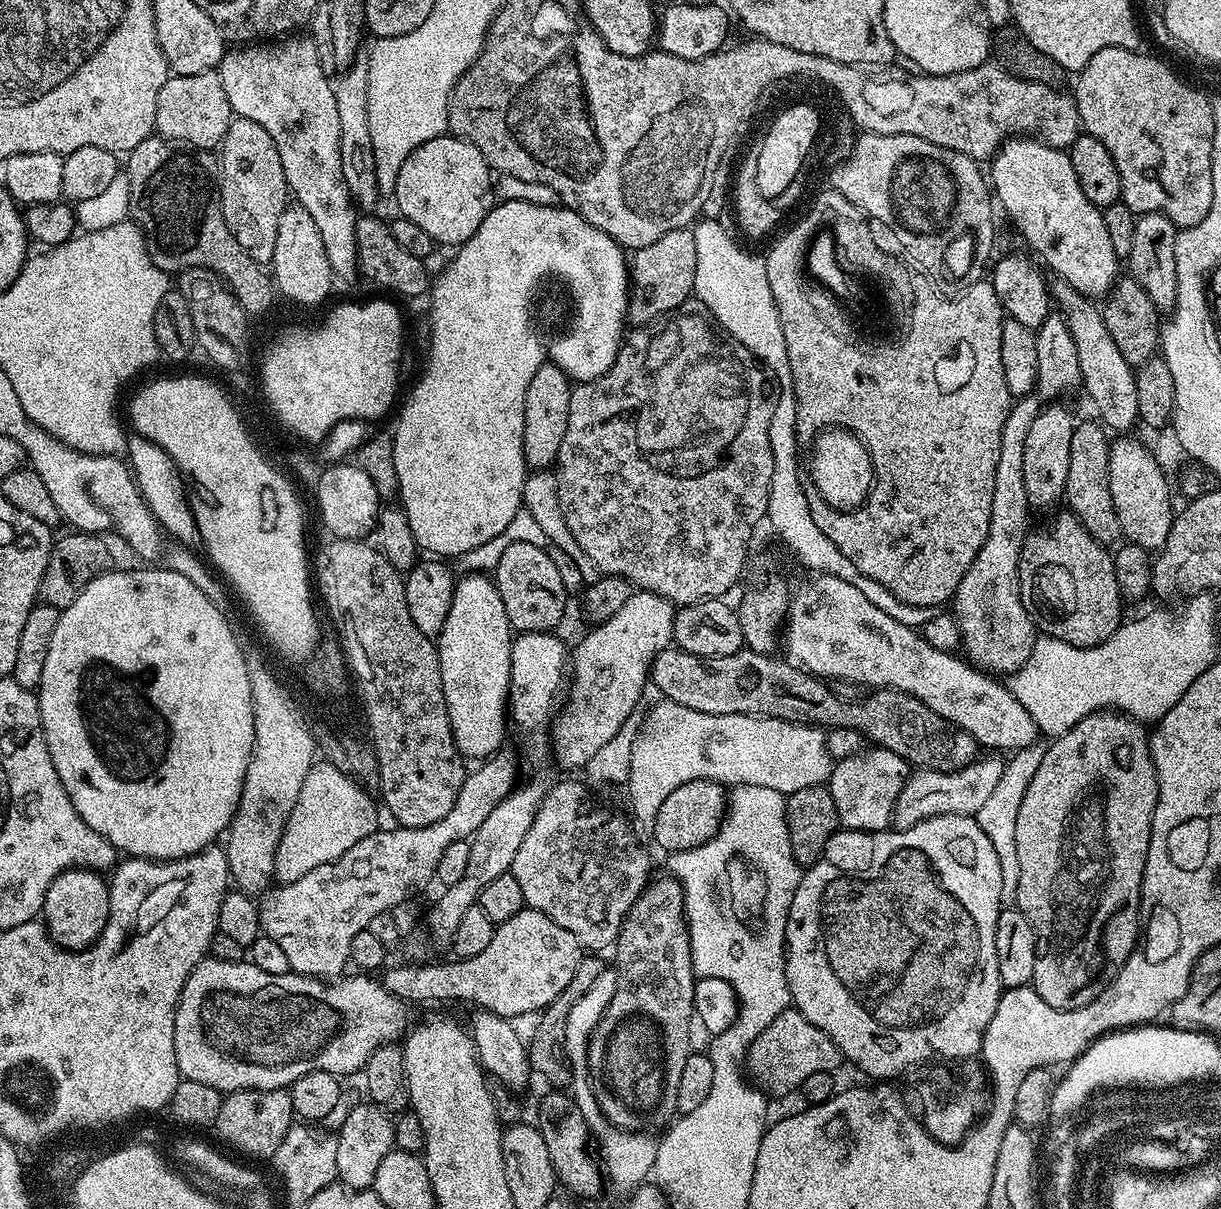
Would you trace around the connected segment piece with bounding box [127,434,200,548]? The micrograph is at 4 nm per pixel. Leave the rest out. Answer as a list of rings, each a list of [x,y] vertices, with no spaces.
[[[139,434],[129,437],[127,455],[133,480],[139,486],[143,500],[154,514],[161,529],[171,539],[173,537],[177,545],[184,548],[195,547],[199,543],[200,532],[197,530],[192,505],[188,501],[185,481],[178,472],[176,464],[161,447]]]

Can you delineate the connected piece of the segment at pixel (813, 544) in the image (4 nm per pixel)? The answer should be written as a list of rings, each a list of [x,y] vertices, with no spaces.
[[[700,218],[695,221],[694,250],[698,250],[698,266],[696,267],[695,299],[701,300],[716,319],[717,324],[733,336],[742,346],[746,346],[761,361],[769,373],[780,379],[780,388],[784,393],[780,401],[775,401],[770,426],[770,450],[774,454],[774,478],[770,486],[768,499],[767,523],[784,539],[789,550],[809,568],[809,573],[821,576],[842,578],[842,582],[850,582],[854,590],[866,597],[882,614],[890,614],[894,622],[902,622],[902,626],[923,629],[924,623],[934,614],[933,609],[914,606],[910,602],[902,602],[886,588],[882,582],[874,582],[874,578],[866,578],[822,530],[810,518],[809,493],[800,485],[800,460],[796,457],[796,396],[792,392],[792,375],[790,362],[786,358],[786,338],[782,334],[782,322],[778,318],[778,310],[774,302],[774,294],[770,290],[770,282],[766,278],[766,266],[758,255],[751,256],[743,252],[732,241],[732,236],[723,228],[719,219]]]

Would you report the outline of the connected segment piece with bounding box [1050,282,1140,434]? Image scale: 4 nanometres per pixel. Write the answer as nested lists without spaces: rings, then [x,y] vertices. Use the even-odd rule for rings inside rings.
[[[1056,282],[1051,285],[1050,288],[1051,295],[1054,297],[1055,303],[1056,300],[1058,303],[1060,303],[1059,311],[1062,313],[1065,320],[1067,320],[1068,325],[1070,326],[1070,334],[1074,334],[1074,344],[1078,346],[1078,363],[1082,365],[1082,388],[1083,391],[1088,391],[1088,396],[1090,399],[1092,399],[1092,404],[1094,407],[1096,407],[1095,415],[1099,417],[1099,419],[1102,421],[1105,429],[1111,430],[1113,433],[1116,431],[1116,434],[1128,434],[1131,433],[1133,430],[1132,427],[1137,427],[1140,415],[1138,414],[1138,394],[1136,393],[1136,373],[1131,368],[1131,366],[1128,365],[1126,362],[1126,358],[1122,358],[1121,352],[1118,350],[1118,345],[1114,343],[1114,338],[1110,338],[1110,330],[1106,330],[1106,322],[1104,321],[1104,317],[1102,315],[1101,309],[1099,307],[1096,308],[1091,299],[1087,296],[1083,296],[1082,293],[1080,293],[1078,290],[1074,290],[1074,286],[1070,286],[1069,284],[1065,284],[1063,282]]]

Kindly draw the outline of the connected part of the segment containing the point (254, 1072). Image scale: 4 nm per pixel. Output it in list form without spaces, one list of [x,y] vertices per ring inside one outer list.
[[[212,959],[201,960],[199,966],[186,978],[186,986],[182,990],[180,1001],[176,1007],[174,1054],[183,1079],[202,1082],[206,1086],[214,1086],[221,1094],[243,1092],[245,1088],[255,1088],[257,1092],[269,1092],[275,1088],[287,1089],[298,1078],[302,1078],[302,1074],[310,1074],[311,1072],[329,1072],[335,1076],[347,1078],[351,1072],[359,1073],[363,1069],[364,1063],[368,1061],[370,1054],[374,1054],[374,1050],[378,1046],[399,1041],[409,1031],[409,1005],[405,1001],[399,1000],[394,994],[387,992],[379,979],[371,980],[373,978],[371,975],[345,975],[343,978],[325,982],[315,976],[302,976],[291,970],[286,974],[266,974],[266,970],[258,970],[258,966],[254,966],[251,962],[244,961],[243,964],[240,960]]]

